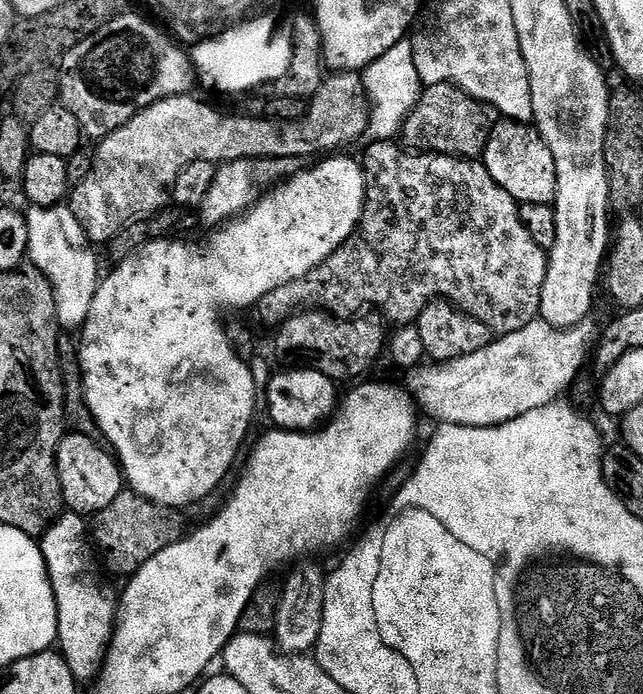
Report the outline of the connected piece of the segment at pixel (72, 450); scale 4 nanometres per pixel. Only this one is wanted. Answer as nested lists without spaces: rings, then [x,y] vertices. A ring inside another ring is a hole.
[[[68,434],[60,441],[60,448],[56,452],[58,496],[63,507],[65,504],[70,511],[77,512],[72,513],[77,517],[103,514],[111,504],[121,499],[120,491],[125,491],[126,481],[119,463],[105,452],[88,436]]]

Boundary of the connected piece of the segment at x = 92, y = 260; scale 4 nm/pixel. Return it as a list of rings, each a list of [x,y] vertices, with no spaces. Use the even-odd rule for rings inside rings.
[[[71,207],[33,208],[26,212],[28,221],[27,259],[37,273],[52,286],[52,296],[56,299],[55,323],[64,328],[83,329],[96,290],[102,283],[102,276],[96,273],[96,256],[88,235],[82,230],[78,218],[74,218]]]

